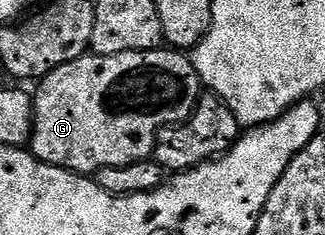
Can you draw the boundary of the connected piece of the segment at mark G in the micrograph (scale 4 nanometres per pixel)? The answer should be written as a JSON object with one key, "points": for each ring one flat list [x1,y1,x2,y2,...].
{"points":[[153,49,151,51,127,51,126,53,114,53,113,55,93,55,91,53,78,57,74,61,70,61,66,65,58,65,58,69,54,69,49,75,45,75,39,80,40,87,31,96,32,100,32,137,30,140,30,153,39,163,45,163,51,167,61,167,63,171,71,171,77,175,85,177,95,176,97,171,104,167,122,167,131,163,142,163,152,159,152,150,156,147,156,136,159,135,163,127,170,127,179,124,181,121,187,120,190,115,190,106,188,107,188,99,184,96,184,91,190,98,199,100,201,98,202,84,191,70,185,69,179,75,176,70,180,66,185,66,186,59,183,54,177,53,172,49]]}

